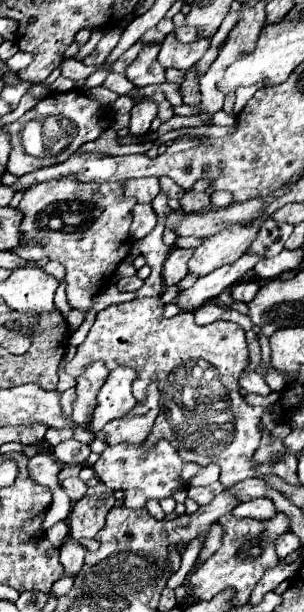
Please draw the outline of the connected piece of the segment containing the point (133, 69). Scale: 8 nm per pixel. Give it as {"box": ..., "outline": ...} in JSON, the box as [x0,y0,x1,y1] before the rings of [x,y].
{"box":[126,46,164,86],"outline":[[[146,46],[140,50],[136,60],[126,68],[126,78],[134,86],[150,86],[150,84],[160,84],[164,82],[164,68],[158,64],[158,46]]]}

